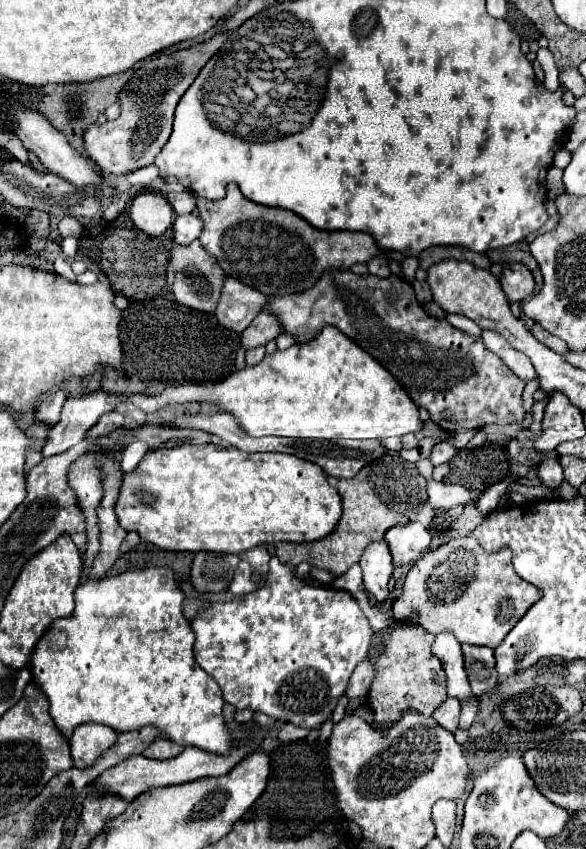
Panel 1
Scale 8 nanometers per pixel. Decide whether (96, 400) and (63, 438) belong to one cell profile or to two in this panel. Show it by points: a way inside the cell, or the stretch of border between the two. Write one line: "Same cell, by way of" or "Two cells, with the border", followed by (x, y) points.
Same cell, by way of (75, 415)

